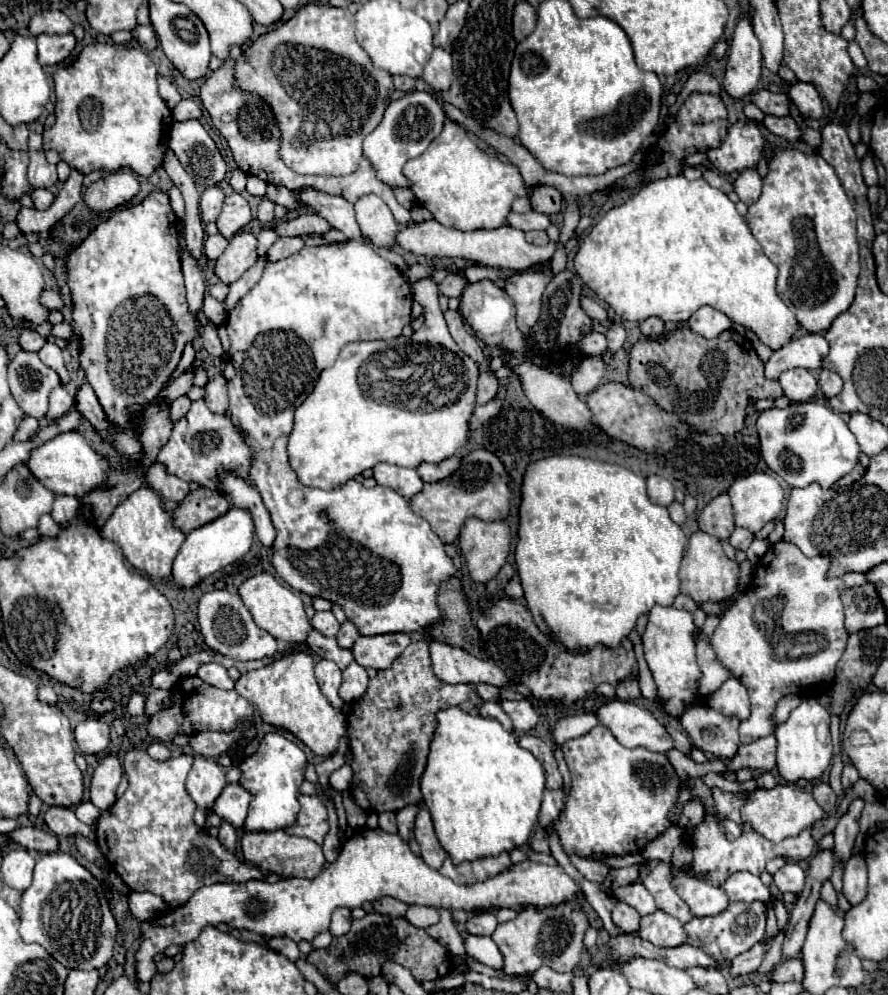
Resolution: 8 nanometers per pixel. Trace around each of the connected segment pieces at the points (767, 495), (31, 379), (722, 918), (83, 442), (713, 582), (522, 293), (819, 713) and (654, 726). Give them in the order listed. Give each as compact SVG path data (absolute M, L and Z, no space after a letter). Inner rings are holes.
M749 474L737 478L727 490L735 524L757 534L767 522L775 520L783 508L783 490L769 474Z
M21 350L9 364L9 382L21 410L27 416L43 420L49 392L59 384L57 372L47 368L37 354Z
M731 902L727 912L721 912L719 916L709 918L693 918L685 924L685 932L689 936L687 944L695 944L703 948L709 956L715 956L715 960L731 962L735 956L747 952L753 948L755 942L759 942L765 936L765 904L735 904Z
M79 432L59 434L51 442L33 450L29 458L29 468L31 472L35 472L35 478L43 486L51 488L55 494L67 494L67 496L77 496L77 498L93 490L109 490L111 488L109 486L109 474L111 474L109 466L111 466L109 458L97 452L91 446L91 440L87 440Z
M695 532L689 538L689 546L687 546L687 552L683 556L681 570L679 570L679 580L681 580L681 594L691 596L697 604L703 604L709 600L721 602L725 598L731 598L737 590L739 564L725 556L719 538L709 536L705 532Z
M525 270L523 274L513 274L505 282L505 292L513 298L517 308L519 332L529 340L531 330L537 326L541 316L541 296L549 284L549 276L539 270Z
M807 698L799 704L799 708L791 712L787 722L775 728L777 770L787 782L795 782L799 778L817 780L827 770L827 766L831 764L831 756L833 756L829 724L831 724L831 714L815 698Z
M609 700L597 710L597 718L627 748L647 748L659 754L675 748L665 726L635 702Z

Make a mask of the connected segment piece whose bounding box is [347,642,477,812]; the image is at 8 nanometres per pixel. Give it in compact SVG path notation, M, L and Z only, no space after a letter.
M411 642L409 648L393 662L391 668L379 670L373 680L369 680L367 692L351 704L347 716L347 734L349 750L353 754L353 784L349 788L355 802L365 812L397 812L407 804L421 802L419 778L423 774L431 732L435 730L435 712L451 706L459 706L465 712L471 712L477 704L477 692L469 684L445 684L441 682L431 666L427 642Z

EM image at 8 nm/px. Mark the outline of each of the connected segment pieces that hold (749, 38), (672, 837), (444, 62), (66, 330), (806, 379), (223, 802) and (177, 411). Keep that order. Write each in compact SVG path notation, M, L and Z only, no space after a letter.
M741 12L729 46L729 62L723 82L729 96L743 98L757 88L761 76L761 60L761 42L753 32L751 14Z
M668 828L661 836L647 843L642 851L644 859L671 862L672 853L682 843L680 828Z
M437 46L423 70L423 78L429 86L433 86L435 92L443 92L451 86L451 78L453 78L453 64L451 64L451 54Z
M66 320L63 323L53 324L50 330L50 334L68 340L72 339L74 335L76 335L70 322Z
M793 368L783 372L779 376L779 384L791 402L807 402L819 390L815 376L805 368Z
M239 782L227 784L223 788L223 792L219 794L219 798L215 800L211 812L215 812L223 820L235 824L235 828L241 828L245 824L251 800L253 800L253 794L247 788L243 788Z
M181 396L179 400L175 400L175 402L171 404L171 410L169 410L169 420L171 420L171 422L181 420L181 418L187 414L189 406L191 406L191 400L189 400L187 396Z

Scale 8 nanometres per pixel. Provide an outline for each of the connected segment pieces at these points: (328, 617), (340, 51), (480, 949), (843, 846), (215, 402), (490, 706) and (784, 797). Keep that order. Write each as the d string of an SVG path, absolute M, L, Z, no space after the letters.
M315 612L315 616L311 618L311 624L323 636L335 636L339 632L339 622L335 620L333 612Z
M305 4L291 20L267 32L251 48L245 48L245 58L237 62L235 84L267 100L275 112L275 120L283 132L283 162L299 174L343 176L353 172L363 156L363 138L377 128L387 108L389 96L395 92L389 72L379 70L369 60L367 52L357 44L353 30L353 14L343 8Z
M469 934L467 940L465 940L465 948L467 948L467 954L473 960L477 960L477 962L489 966L489 968L497 970L497 968L503 966L503 956L501 956L497 944L491 940L491 936Z
M855 800L851 802L849 810L845 816L841 816L841 820L837 822L833 834L835 834L835 860L845 864L851 856L851 850L853 850L853 844L855 844L855 838L859 834L859 814L863 810L863 800Z
M217 374L211 378L205 386L205 402L211 408L211 412L223 414L229 410L229 398L227 398L227 380L223 374Z
M483 702L479 714L481 714L481 716L487 716L487 718L495 718L495 720L499 720L499 722L503 724L503 728L507 728L509 732L513 730L511 718L505 716L505 712L503 711L503 708L501 708L499 702Z
M775 786L771 790L759 788L755 792L751 792L747 804L741 810L743 822L751 824L751 828L755 828L755 832L759 832L761 836L769 838L771 842L781 842L787 836L797 836L805 826L811 826L813 822L823 818L823 808L815 802L813 794L807 790L797 790L797 786Z

